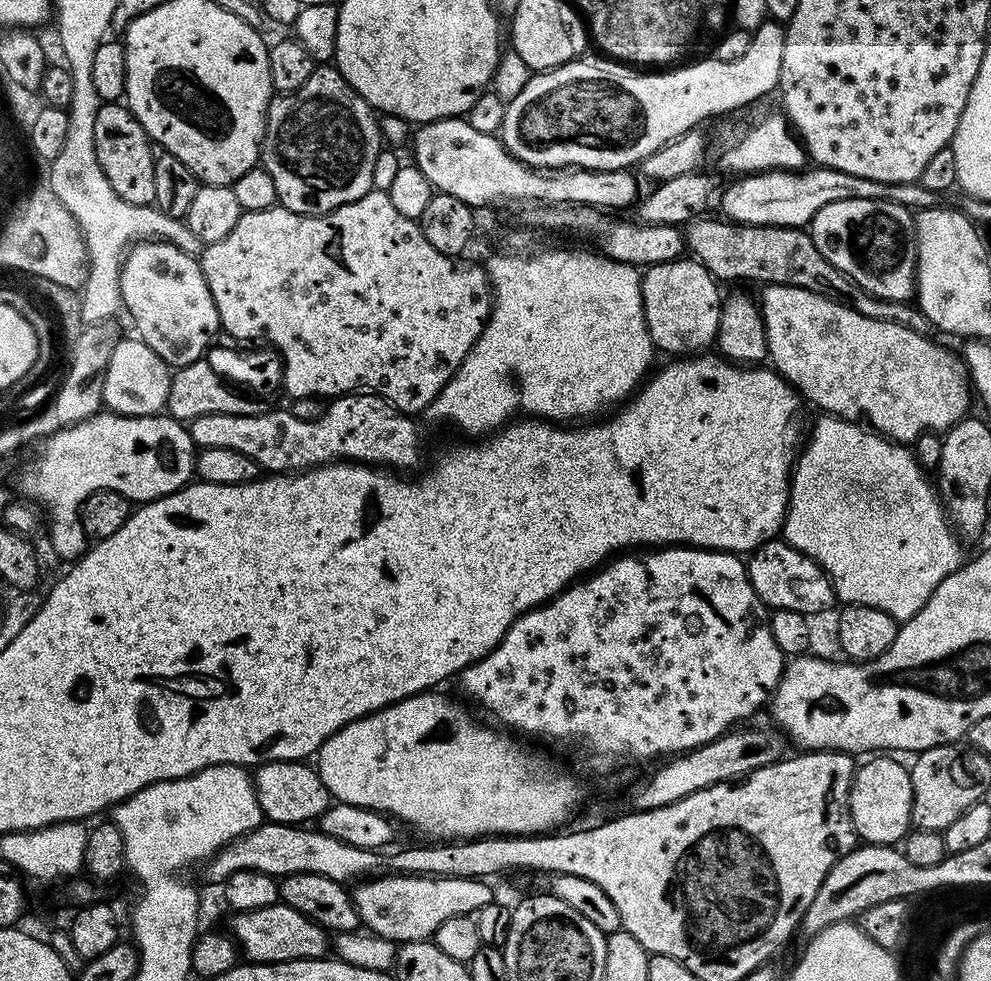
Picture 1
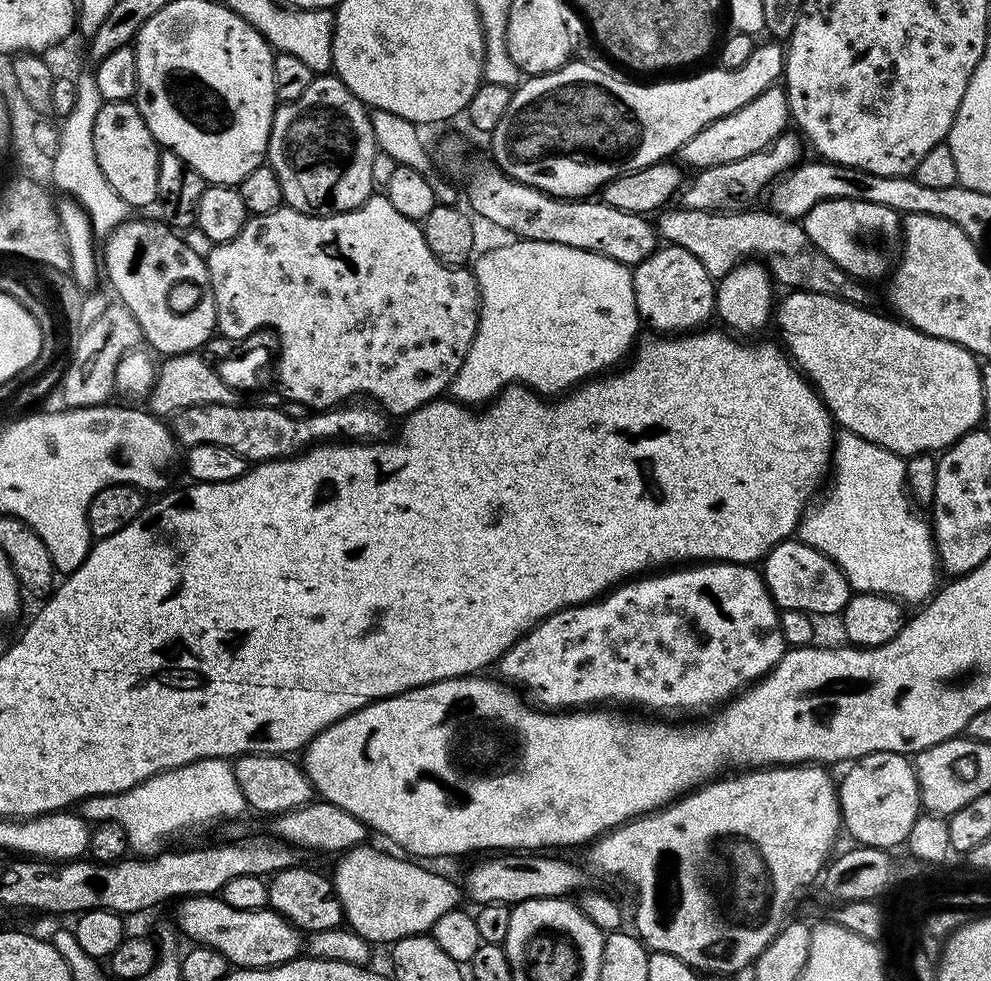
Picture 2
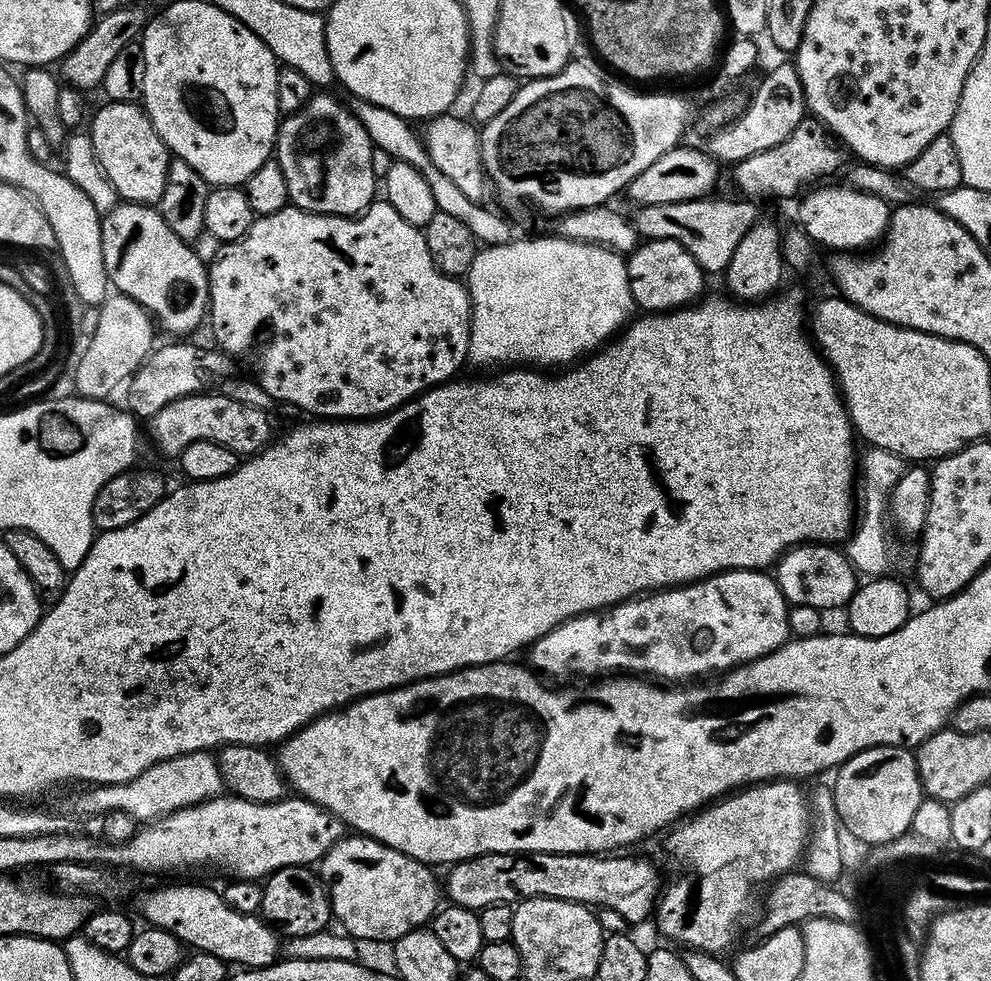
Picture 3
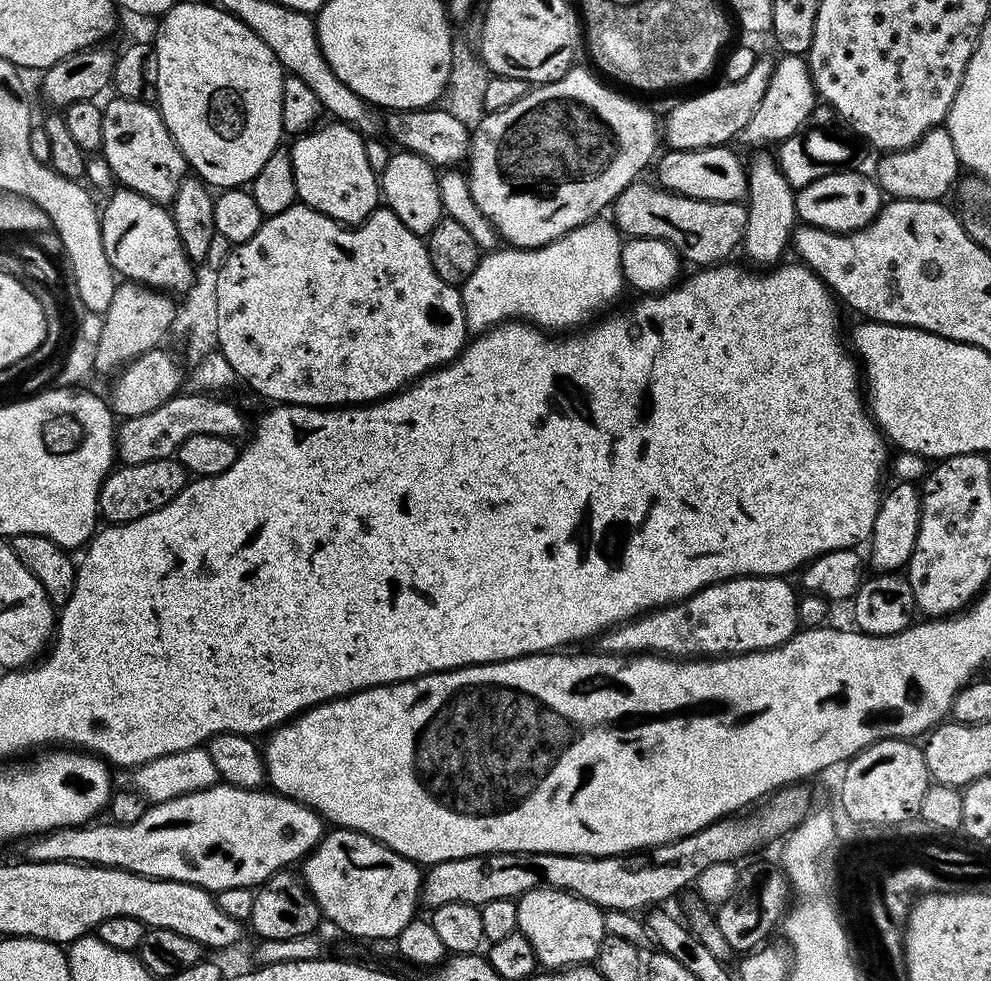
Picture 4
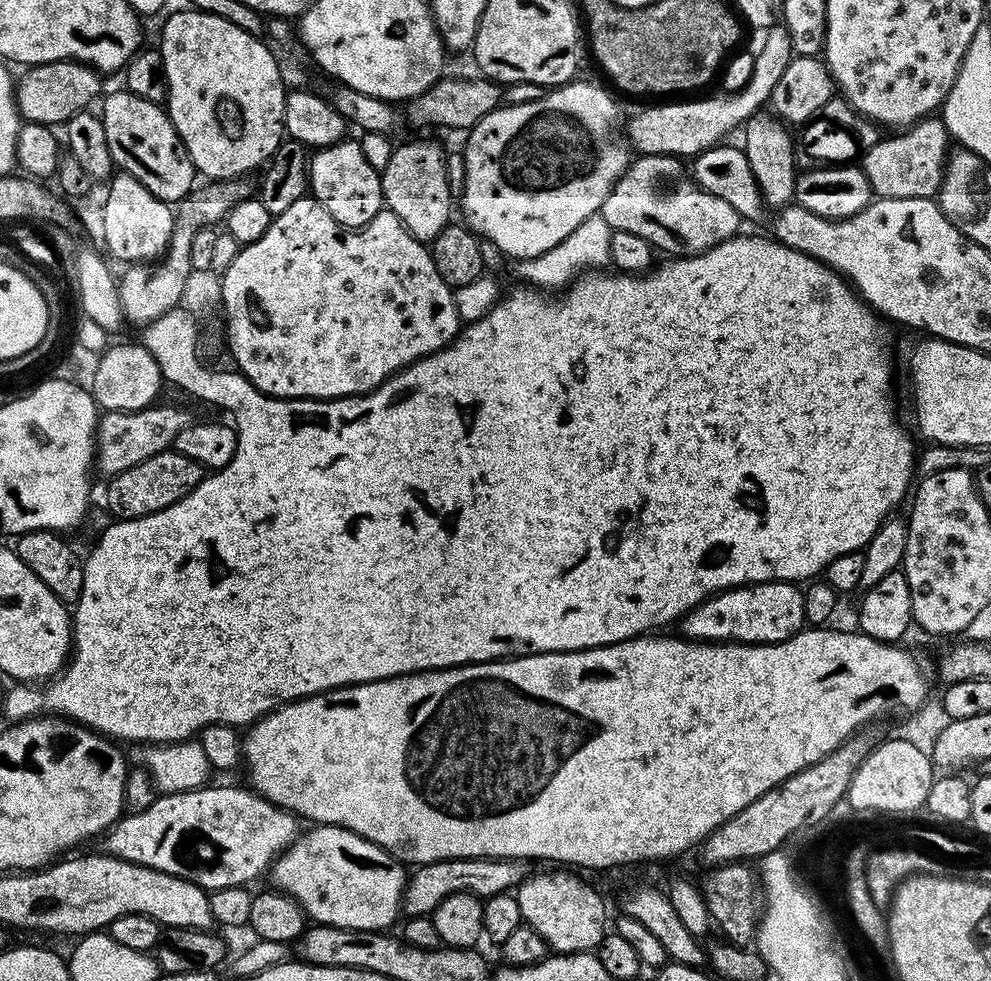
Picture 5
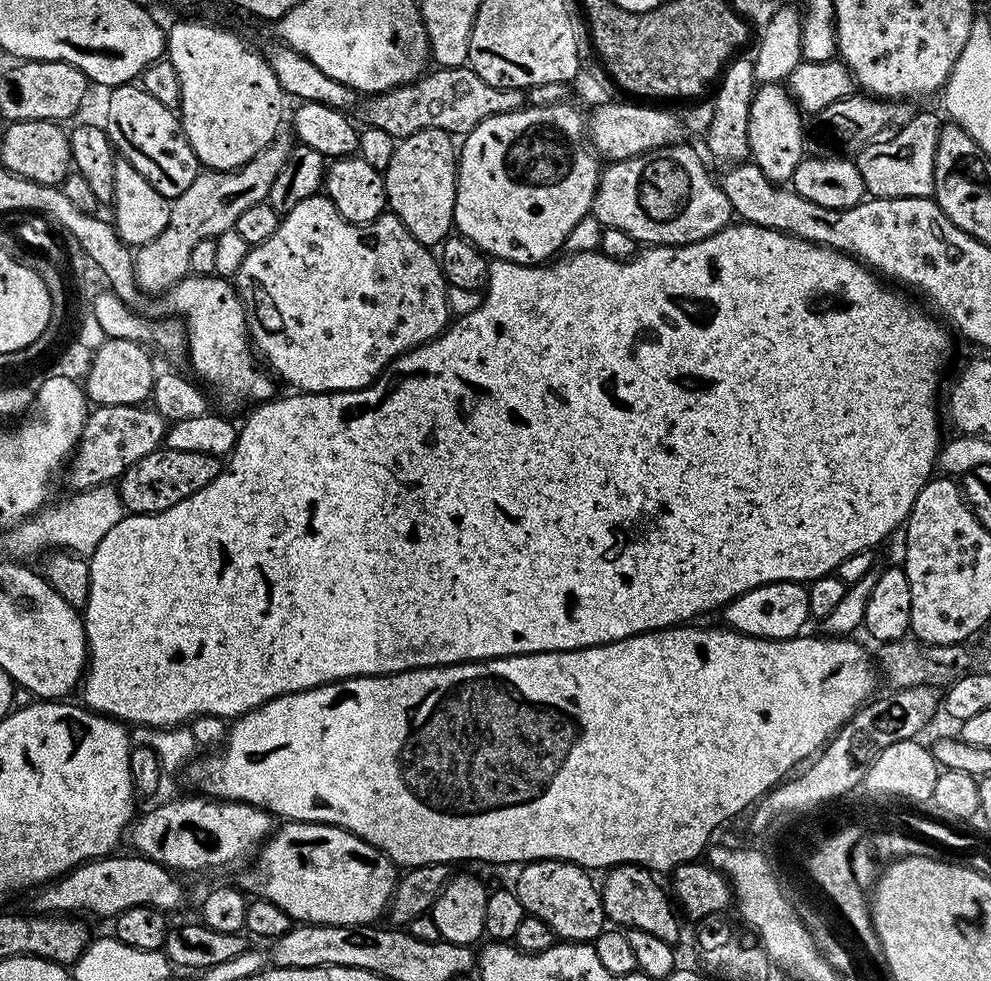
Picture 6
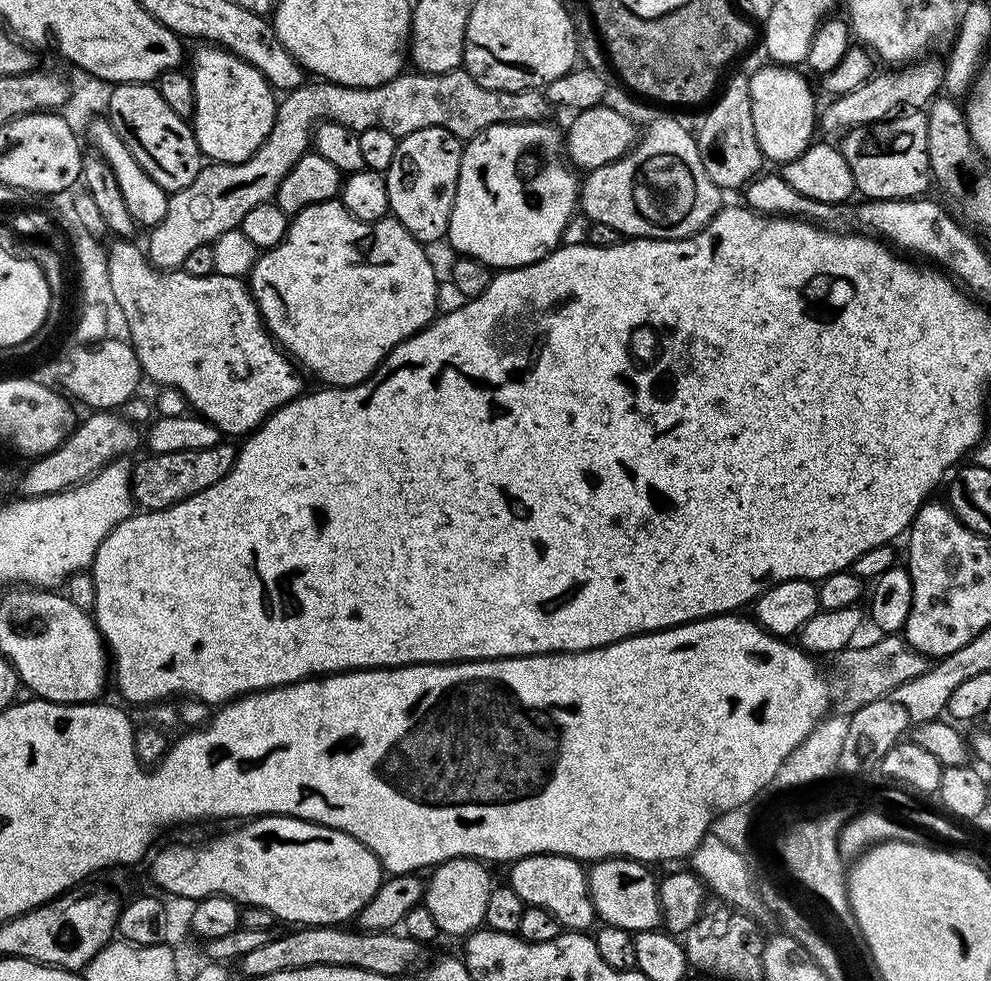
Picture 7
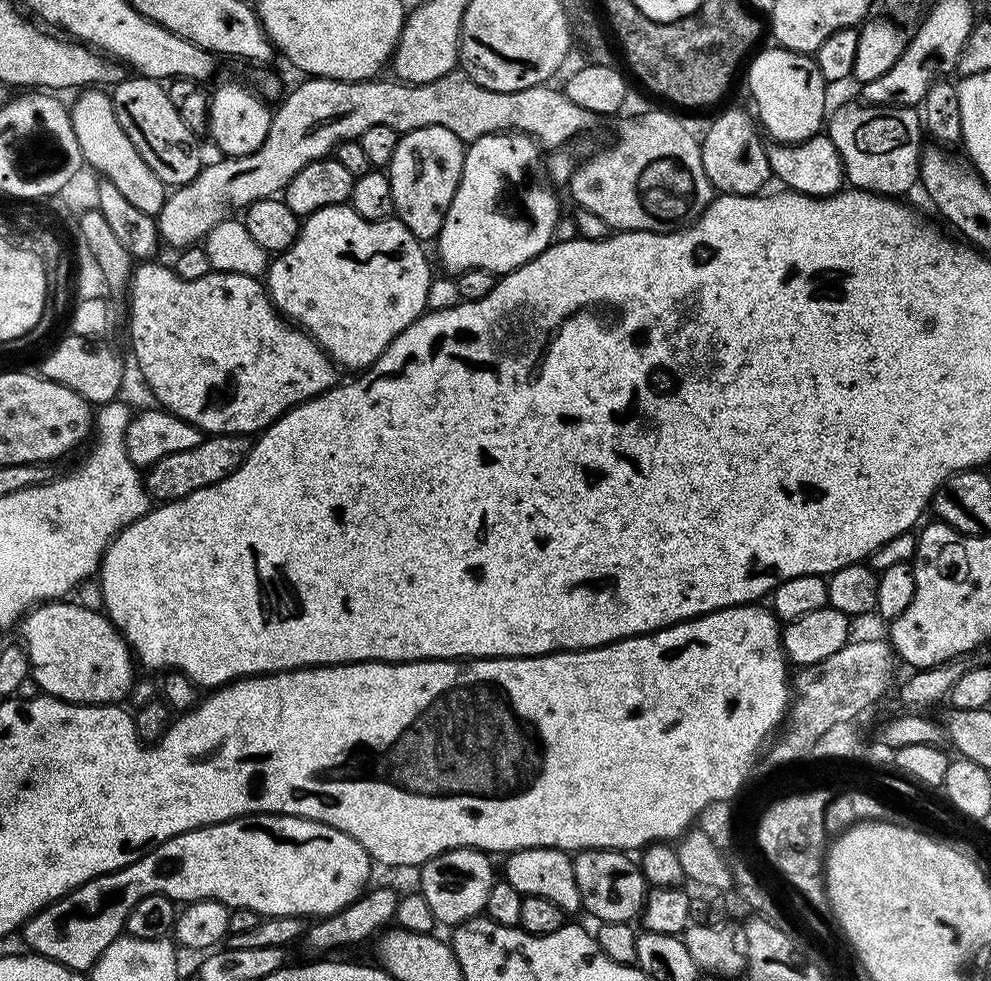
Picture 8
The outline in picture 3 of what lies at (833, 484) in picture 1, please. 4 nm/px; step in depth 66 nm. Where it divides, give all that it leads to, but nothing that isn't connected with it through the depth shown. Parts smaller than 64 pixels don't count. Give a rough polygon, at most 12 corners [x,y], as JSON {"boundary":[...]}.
{"boundary":[[869,447],[858,460],[858,519],[846,541],[857,573],[892,564],[888,496],[906,461]]}

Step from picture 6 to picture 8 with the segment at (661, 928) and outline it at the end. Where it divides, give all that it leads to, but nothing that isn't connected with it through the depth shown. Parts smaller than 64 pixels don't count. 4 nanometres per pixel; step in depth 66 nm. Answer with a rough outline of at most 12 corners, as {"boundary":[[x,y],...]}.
{"boundary":[[610,848],[572,856],[583,911],[635,921],[649,883],[633,857]]}

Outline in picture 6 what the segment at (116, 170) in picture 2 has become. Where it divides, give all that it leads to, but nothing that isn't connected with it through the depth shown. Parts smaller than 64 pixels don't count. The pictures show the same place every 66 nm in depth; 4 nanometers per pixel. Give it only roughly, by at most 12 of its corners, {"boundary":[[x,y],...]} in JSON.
{"boundary":[[136,82],[107,95],[113,148],[169,198],[202,165],[179,115]]}

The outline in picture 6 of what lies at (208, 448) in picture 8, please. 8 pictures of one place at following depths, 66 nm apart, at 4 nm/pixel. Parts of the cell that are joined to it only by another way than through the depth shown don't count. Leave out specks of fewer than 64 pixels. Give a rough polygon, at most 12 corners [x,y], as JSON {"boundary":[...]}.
{"boundary":[[161,446],[120,475],[129,513],[170,510],[222,470],[209,452]]}

